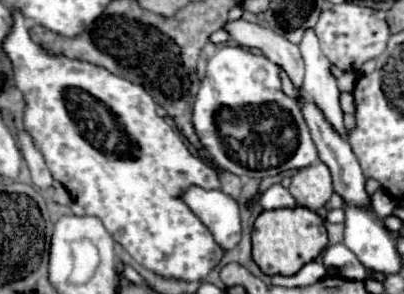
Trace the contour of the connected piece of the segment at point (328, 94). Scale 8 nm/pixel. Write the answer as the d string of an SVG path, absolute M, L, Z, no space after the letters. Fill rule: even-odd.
M306 30L306 36L300 42L300 52L306 64L306 76L304 76L302 90L308 94L310 100L314 100L314 104L324 114L324 118L330 122L330 126L340 136L346 136L342 108L338 102L340 90L336 86L336 78L330 72L330 60L322 54L314 30Z

